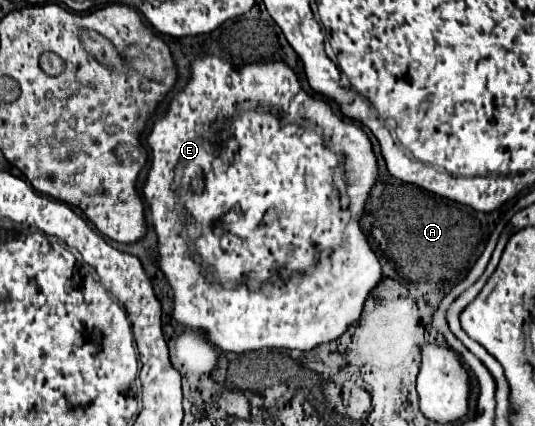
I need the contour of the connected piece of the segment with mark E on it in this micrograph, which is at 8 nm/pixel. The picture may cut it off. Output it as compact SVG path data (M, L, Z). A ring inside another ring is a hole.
M204 54L192 60L190 78L186 86L172 96L166 114L162 114L160 118L156 116L152 132L148 134L146 142L150 146L152 166L148 170L142 192L150 206L150 222L158 236L160 270L164 272L174 292L172 314L170 314L172 320L176 320L182 328L202 332L204 338L216 348L220 348L222 352L234 352L234 354L254 352L262 348L286 348L286 350L308 352L320 344L340 338L350 326L360 324L366 298L382 282L382 264L376 252L370 248L368 236L360 228L360 216L364 216L364 204L370 196L372 184L376 184L378 180L378 162L376 162L376 154L372 150L370 138L360 126L356 126L354 120L348 122L346 118L336 114L324 98L310 96L306 90L302 90L294 70L284 62L254 62L244 66L232 66L228 60L222 60L212 54ZM346 170L352 170L352 180L360 188L348 188ZM182 228L186 230L188 240L180 236ZM250 276L262 276L264 288L260 288L258 292L250 292L246 288L246 282L250 280Z

